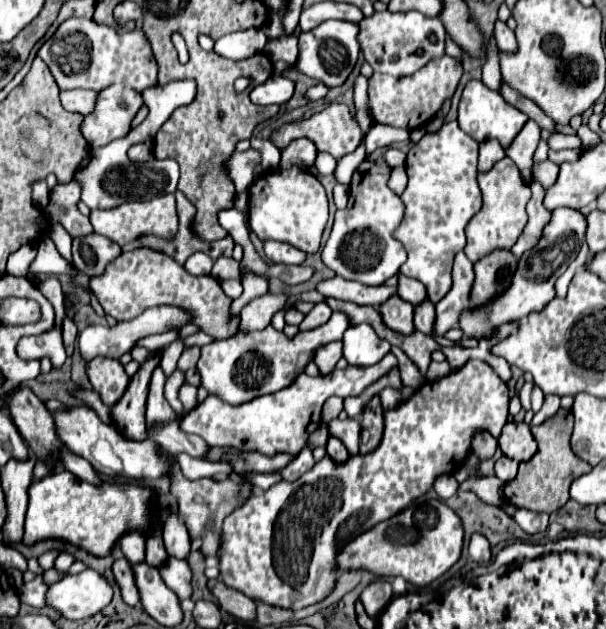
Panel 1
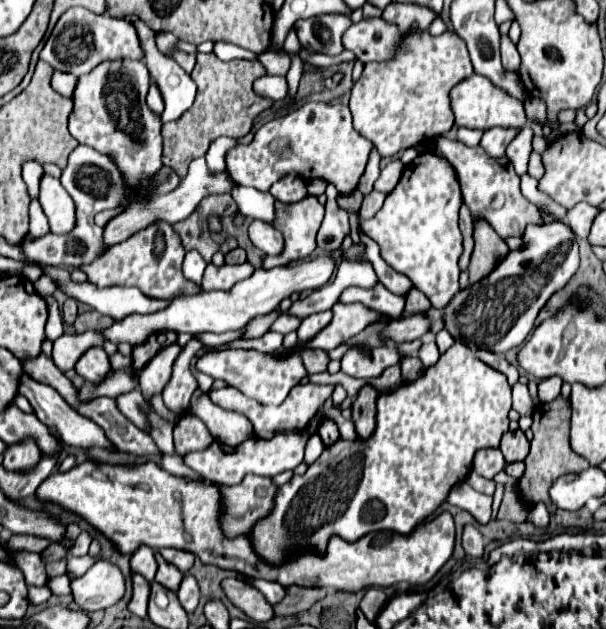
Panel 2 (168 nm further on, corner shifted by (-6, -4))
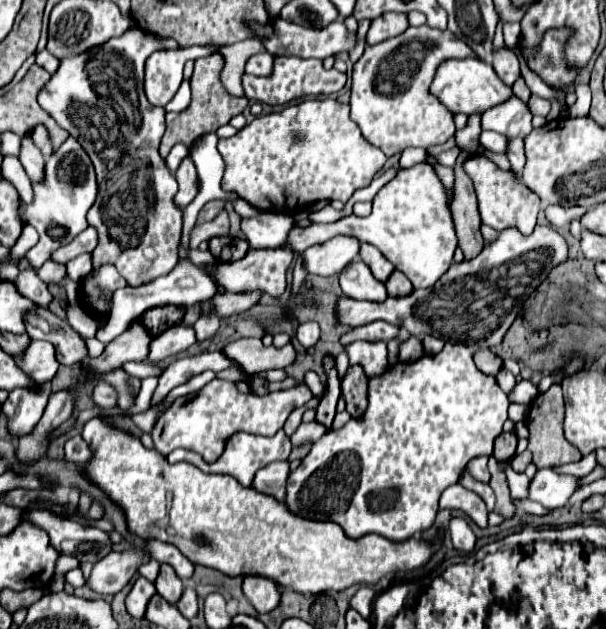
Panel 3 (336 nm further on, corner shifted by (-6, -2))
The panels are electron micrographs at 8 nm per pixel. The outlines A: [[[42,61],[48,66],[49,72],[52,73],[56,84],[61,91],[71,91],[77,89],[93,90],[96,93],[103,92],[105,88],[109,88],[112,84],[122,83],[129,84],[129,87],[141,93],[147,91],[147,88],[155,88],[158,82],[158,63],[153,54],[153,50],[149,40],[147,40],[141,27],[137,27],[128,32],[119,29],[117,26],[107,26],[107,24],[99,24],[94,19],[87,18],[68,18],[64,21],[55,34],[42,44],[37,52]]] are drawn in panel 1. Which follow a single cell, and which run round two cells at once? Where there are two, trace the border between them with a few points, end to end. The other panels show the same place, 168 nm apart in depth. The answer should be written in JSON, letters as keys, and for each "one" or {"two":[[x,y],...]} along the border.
{"A":"one"}

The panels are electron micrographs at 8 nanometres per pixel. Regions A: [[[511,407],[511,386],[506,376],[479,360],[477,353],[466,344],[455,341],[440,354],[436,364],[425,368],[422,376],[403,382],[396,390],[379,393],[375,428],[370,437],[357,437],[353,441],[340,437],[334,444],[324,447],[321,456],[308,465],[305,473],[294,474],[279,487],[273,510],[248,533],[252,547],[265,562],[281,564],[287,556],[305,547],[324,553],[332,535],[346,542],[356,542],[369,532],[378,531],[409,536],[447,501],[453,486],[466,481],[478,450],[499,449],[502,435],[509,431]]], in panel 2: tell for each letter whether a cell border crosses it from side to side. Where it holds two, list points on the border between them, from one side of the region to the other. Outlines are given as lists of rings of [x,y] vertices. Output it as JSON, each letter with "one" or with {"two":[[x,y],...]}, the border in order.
{"A":"one"}

